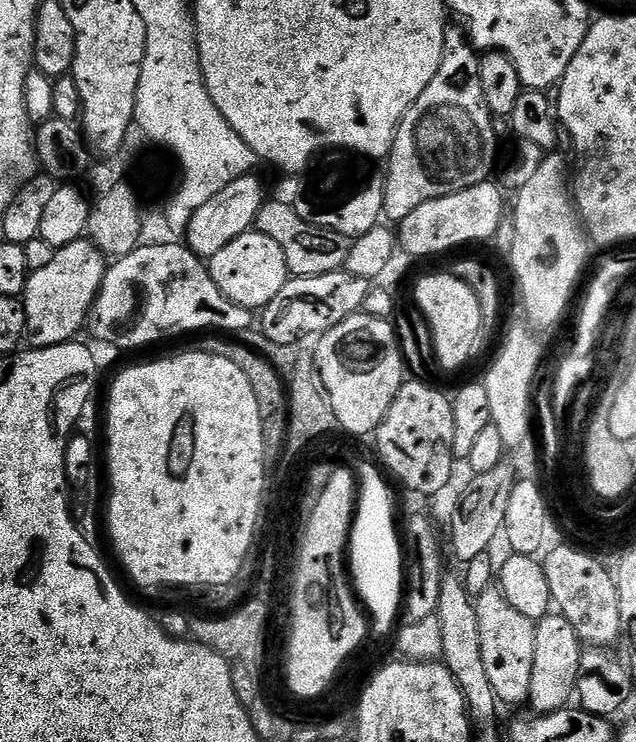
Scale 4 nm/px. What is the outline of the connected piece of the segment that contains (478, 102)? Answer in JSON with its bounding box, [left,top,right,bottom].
[383,27,498,222]

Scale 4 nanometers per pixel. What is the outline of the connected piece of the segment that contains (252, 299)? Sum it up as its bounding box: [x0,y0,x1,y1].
[207,231,290,310]

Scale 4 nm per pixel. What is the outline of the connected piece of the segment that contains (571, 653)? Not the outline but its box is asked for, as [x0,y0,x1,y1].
[527,614,582,714]

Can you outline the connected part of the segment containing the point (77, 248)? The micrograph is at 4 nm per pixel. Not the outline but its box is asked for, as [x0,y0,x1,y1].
[22,238,106,349]

